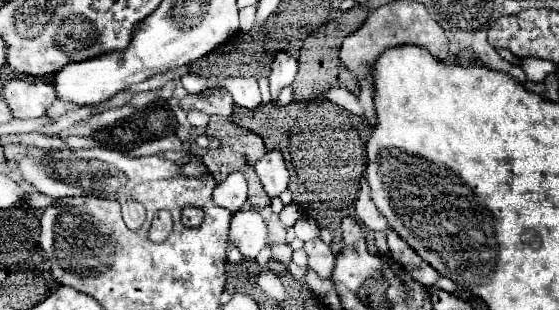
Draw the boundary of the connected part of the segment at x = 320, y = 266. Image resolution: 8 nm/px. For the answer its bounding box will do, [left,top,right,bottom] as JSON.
[305,239,337,279]

